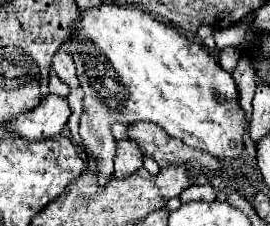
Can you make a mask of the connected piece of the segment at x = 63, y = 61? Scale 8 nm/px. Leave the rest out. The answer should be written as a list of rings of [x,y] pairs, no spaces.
[[[61,49],[57,51],[57,55],[53,57],[53,69],[57,71],[57,77],[67,83],[71,89],[77,89],[79,87],[79,79],[77,79],[77,73],[75,73],[75,65],[73,65],[73,59],[63,53]]]

